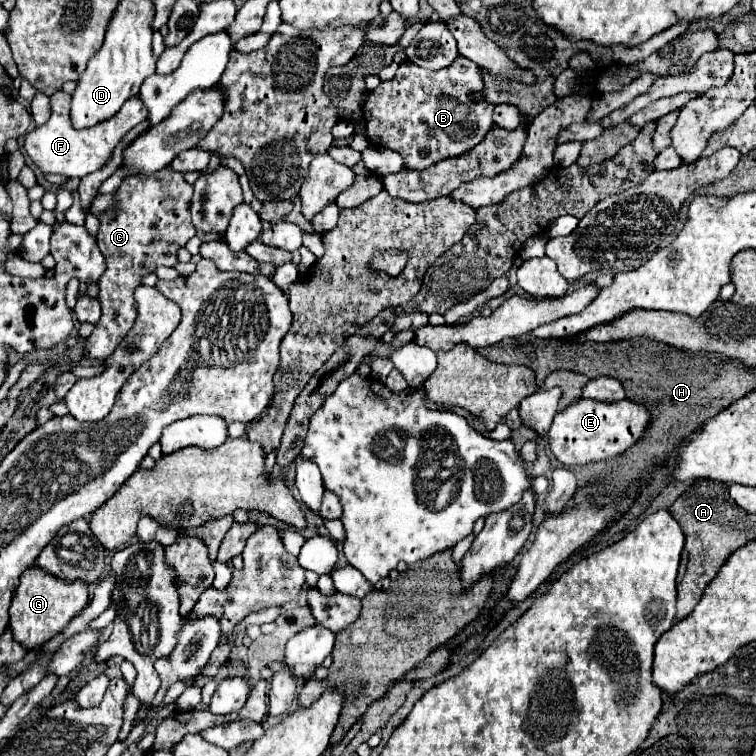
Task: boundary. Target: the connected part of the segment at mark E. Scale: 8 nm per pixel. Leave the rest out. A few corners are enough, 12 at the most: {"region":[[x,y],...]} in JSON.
{"region":[[581,398],[547,434],[565,468],[621,456],[651,414]]}

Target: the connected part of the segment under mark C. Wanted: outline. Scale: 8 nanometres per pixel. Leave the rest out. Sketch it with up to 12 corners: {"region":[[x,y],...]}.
{"region":[[181,172],[127,176],[99,216],[103,360],[135,320],[133,290],[197,234]]}

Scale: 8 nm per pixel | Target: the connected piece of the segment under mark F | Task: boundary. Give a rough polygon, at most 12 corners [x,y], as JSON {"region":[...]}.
{"region":[[71,94],[49,96],[51,118],[25,152],[45,174],[83,178],[147,118],[139,96],[77,130]]}

